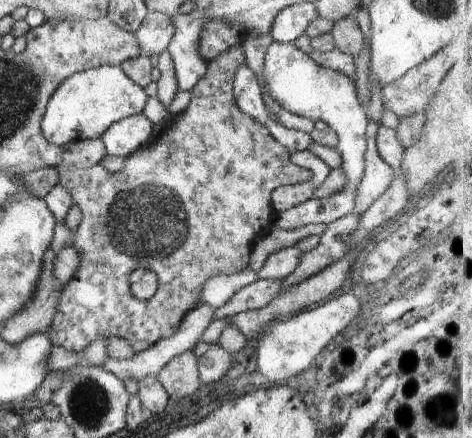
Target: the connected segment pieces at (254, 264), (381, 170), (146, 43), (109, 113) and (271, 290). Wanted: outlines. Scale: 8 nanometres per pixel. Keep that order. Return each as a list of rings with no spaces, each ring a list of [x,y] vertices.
[[[324,223],[308,224],[292,230],[272,228],[255,241],[255,245],[251,250],[248,268],[258,272],[266,264],[266,260],[272,252],[278,252],[282,248],[294,248],[300,240],[308,236],[320,236],[326,230],[328,230],[328,226]]]
[[[368,119],[366,128],[366,152],[364,153],[364,174],[358,186],[356,195],[356,206],[352,214],[360,216],[377,198],[380,198],[398,172],[388,166],[378,154],[376,144],[376,133],[379,130],[374,120]]]
[[[148,11],[142,20],[142,26],[134,33],[138,46],[142,46],[142,55],[162,54],[174,38],[176,32],[172,18],[161,12]]]
[[[104,65],[77,72],[66,78],[48,101],[40,122],[42,136],[54,145],[101,138],[115,122],[142,114],[148,98],[144,89],[132,82],[119,65]]]
[[[258,279],[248,286],[240,288],[224,306],[214,311],[214,320],[264,308],[276,298],[282,288],[282,282],[283,280]]]

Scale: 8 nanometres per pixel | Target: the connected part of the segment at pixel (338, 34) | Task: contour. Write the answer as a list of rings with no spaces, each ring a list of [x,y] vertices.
[[[353,15],[334,21],[331,24],[330,32],[337,52],[354,57],[358,56],[366,46],[364,34]]]

